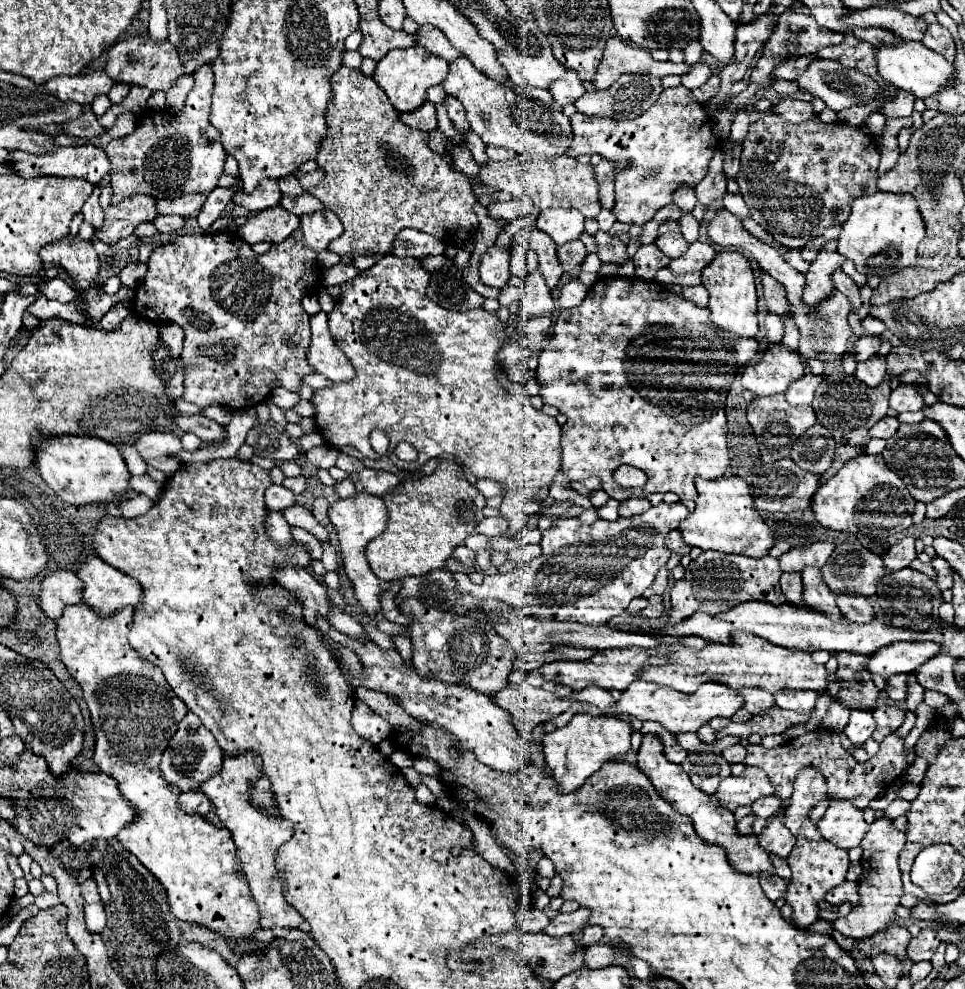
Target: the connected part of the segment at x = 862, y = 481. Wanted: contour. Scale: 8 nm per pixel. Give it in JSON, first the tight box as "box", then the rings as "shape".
{"box":[812,455,916,539],"shape":[[[860,455],[850,459],[812,499],[812,509],[820,525],[872,539],[886,539],[908,529],[912,525],[914,505],[916,499],[906,491],[904,481],[886,467],[882,455]]]}

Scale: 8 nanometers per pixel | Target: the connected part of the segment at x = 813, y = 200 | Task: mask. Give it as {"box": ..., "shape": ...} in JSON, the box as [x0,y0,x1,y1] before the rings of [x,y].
{"box":[736,115,878,249],"shape":[[[762,115],[762,119],[750,125],[750,133],[742,145],[736,183],[754,221],[780,245],[802,249],[810,239],[822,235],[824,229],[842,225],[850,215],[850,205],[854,199],[878,191],[878,163],[878,143],[874,135],[864,133],[860,127],[850,127],[844,123],[828,125],[820,121],[818,115],[798,125],[778,119],[776,115]]]}

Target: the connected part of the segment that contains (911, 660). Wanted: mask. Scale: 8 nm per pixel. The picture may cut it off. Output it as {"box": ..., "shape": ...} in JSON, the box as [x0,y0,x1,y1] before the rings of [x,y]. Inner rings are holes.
{"box":[866,643,938,679],"shape":[[[892,643],[882,649],[878,649],[874,655],[866,661],[866,671],[872,675],[880,675],[884,679],[890,679],[898,673],[912,673],[922,663],[938,655],[938,643]]]}

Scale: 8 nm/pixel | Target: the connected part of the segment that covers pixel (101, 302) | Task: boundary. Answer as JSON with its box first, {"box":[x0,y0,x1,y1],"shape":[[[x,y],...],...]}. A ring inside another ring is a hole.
{"box":[40,237,128,329],"shape":[[[64,237],[56,243],[50,243],[46,247],[42,247],[40,251],[40,257],[42,259],[52,259],[54,263],[62,263],[62,267],[66,269],[68,273],[68,279],[74,287],[74,291],[78,293],[78,297],[82,299],[82,303],[76,303],[76,307],[84,313],[86,317],[86,327],[90,329],[98,329],[98,323],[102,319],[102,315],[114,305],[114,303],[120,303],[124,299],[128,299],[128,291],[118,291],[114,295],[108,295],[100,283],[100,259],[96,255],[96,251],[92,249],[92,243],[90,241],[82,241],[80,237]],[[86,299],[90,299],[90,303],[86,303]]]}

